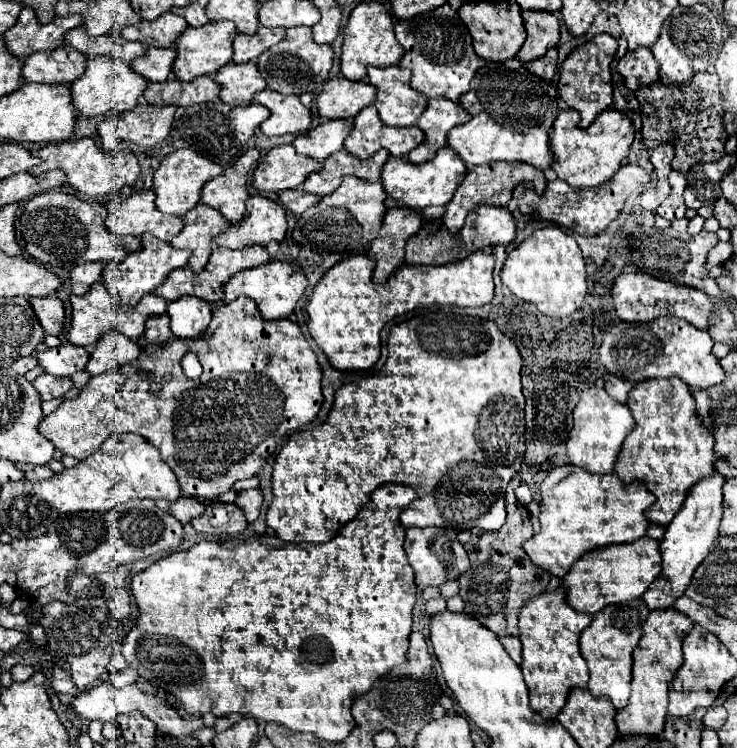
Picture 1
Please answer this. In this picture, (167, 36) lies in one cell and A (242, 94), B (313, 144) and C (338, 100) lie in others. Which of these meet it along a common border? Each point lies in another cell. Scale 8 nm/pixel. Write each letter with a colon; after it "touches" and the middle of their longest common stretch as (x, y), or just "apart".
A: apart
B: apart
C: apart

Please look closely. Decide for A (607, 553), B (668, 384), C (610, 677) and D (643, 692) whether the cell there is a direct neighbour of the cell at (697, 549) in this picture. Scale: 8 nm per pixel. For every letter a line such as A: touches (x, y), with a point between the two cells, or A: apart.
A: touches (659, 572)
B: touches (686, 495)
C: touches (645, 604)
D: touches (662, 608)

